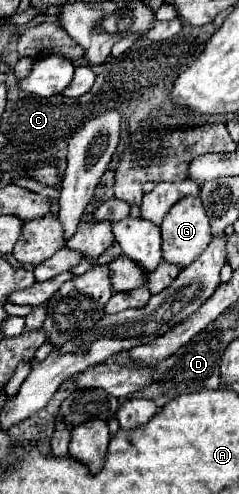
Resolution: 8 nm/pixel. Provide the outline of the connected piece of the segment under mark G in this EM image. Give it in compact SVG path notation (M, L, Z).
M195 196L179 200L161 222L163 260L181 268L189 266L211 240L209 218Z

